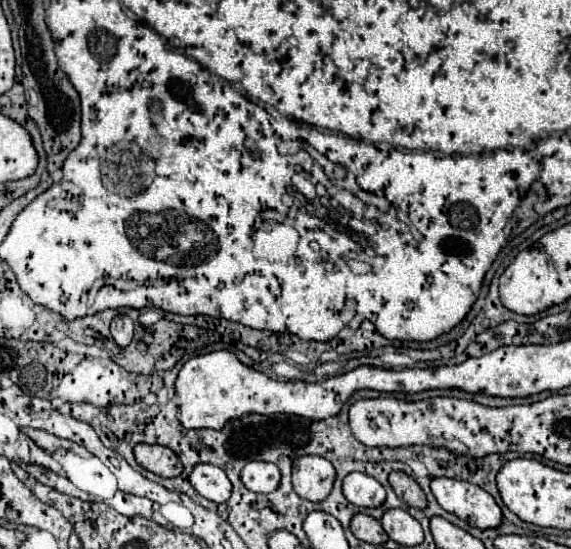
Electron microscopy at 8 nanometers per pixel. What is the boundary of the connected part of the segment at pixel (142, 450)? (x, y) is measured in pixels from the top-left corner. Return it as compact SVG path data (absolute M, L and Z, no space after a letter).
M137 444L135 458L145 470L149 470L157 476L163 476L163 478L175 478L183 472L183 464L179 462L177 454L165 446Z

